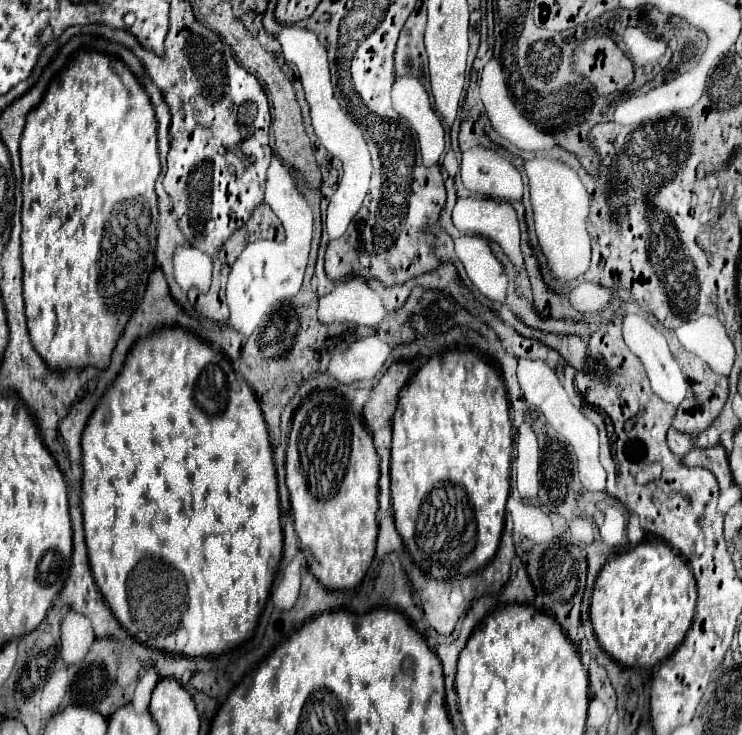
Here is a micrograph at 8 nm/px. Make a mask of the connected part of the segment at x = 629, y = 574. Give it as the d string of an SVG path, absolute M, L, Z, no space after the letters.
M643 540L625 554L615 556L615 560L607 562L599 572L591 596L591 624L599 644L613 660L623 666L651 668L673 654L673 650L685 638L695 614L695 600L697 586L687 560L675 554L663 540Z

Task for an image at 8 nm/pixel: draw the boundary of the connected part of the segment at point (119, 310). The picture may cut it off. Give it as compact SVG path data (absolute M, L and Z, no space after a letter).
M81 48L75 58L57 74L53 76L43 102L39 102L37 108L33 108L27 114L27 122L21 136L21 168L23 168L23 208L21 208L21 252L23 252L23 294L25 294L25 316L27 316L27 328L29 338L37 354L45 360L49 368L83 368L83 366L107 366L109 356L113 352L113 346L117 344L117 338L121 336L121 330L125 328L125 322L137 310L147 278L155 268L155 238L157 238L157 194L155 194L155 182L159 176L159 150L157 150L157 120L155 110L151 104L149 94L145 88L137 82L133 72L123 64L123 60L85 50Z

